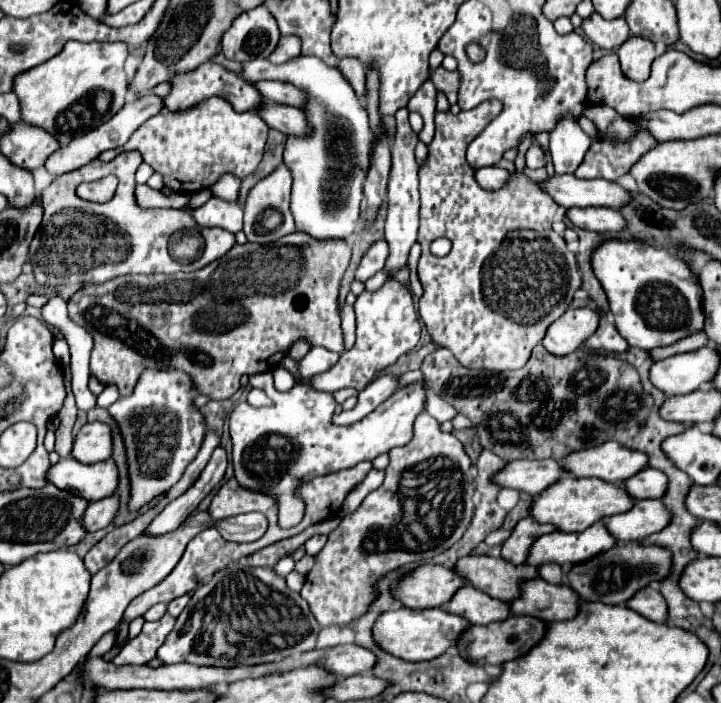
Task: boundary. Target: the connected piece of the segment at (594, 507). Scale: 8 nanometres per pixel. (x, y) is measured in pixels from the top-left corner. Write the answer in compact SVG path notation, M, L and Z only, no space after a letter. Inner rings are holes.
M562 476L558 482L548 486L540 496L530 502L530 516L542 524L554 524L560 532L582 532L604 516L614 516L630 510L634 500L626 494L622 486L602 482L600 478L572 478Z

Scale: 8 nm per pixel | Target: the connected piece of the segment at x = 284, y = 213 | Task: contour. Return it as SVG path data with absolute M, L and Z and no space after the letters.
M282 164L250 190L244 206L244 234L250 242L270 244L296 230L294 216L290 214L290 186L292 186L292 176L286 164Z

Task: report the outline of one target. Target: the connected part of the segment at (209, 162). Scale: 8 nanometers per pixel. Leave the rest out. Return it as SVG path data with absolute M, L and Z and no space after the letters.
M208 98L188 110L164 110L152 116L132 134L126 146L102 152L100 160L108 162L124 150L138 150L144 162L164 176L166 188L192 194L212 186L224 172L232 172L238 178L252 174L262 160L268 130L256 112L238 114L224 98Z

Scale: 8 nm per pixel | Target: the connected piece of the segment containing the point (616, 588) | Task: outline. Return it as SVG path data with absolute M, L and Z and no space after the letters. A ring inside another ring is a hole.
M640 542L626 544L622 548L606 550L592 560L576 564L568 570L568 584L574 592L580 594L586 602L604 602L604 604L624 604L644 586L656 584L658 580L670 574L672 556L666 548L646 546Z

